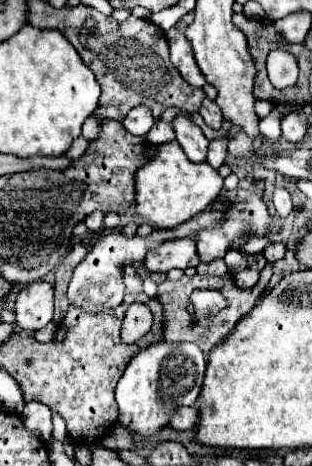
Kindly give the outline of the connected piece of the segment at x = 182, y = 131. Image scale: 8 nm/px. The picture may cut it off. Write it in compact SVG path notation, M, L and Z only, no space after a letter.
M177 117L173 121L173 129L175 129L177 141L183 147L189 161L203 163L207 159L207 149L209 149L209 141L203 135L203 131L187 117Z

